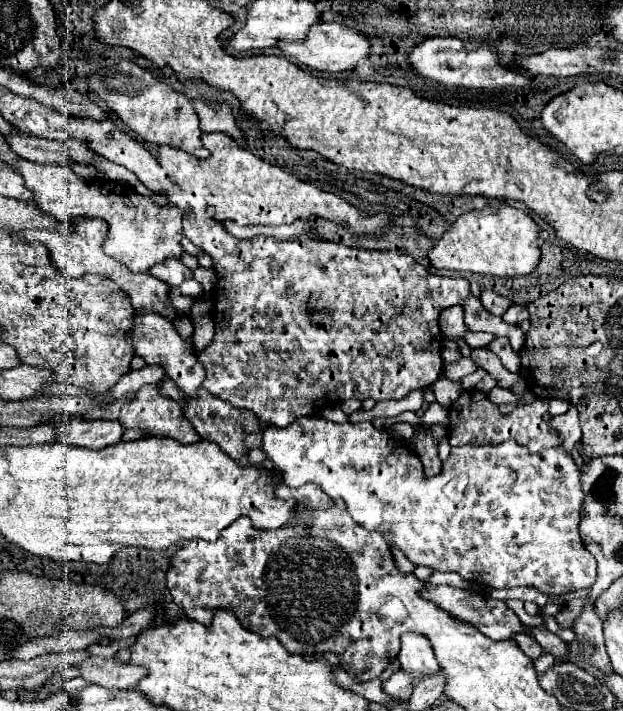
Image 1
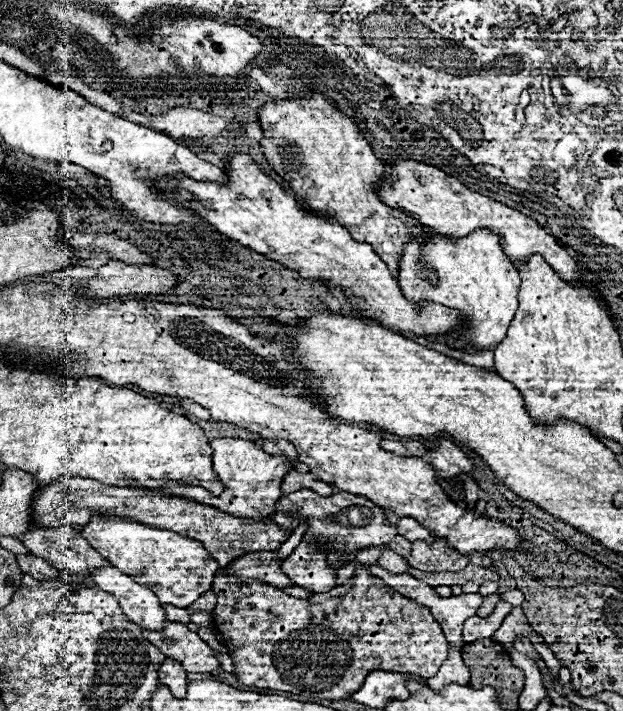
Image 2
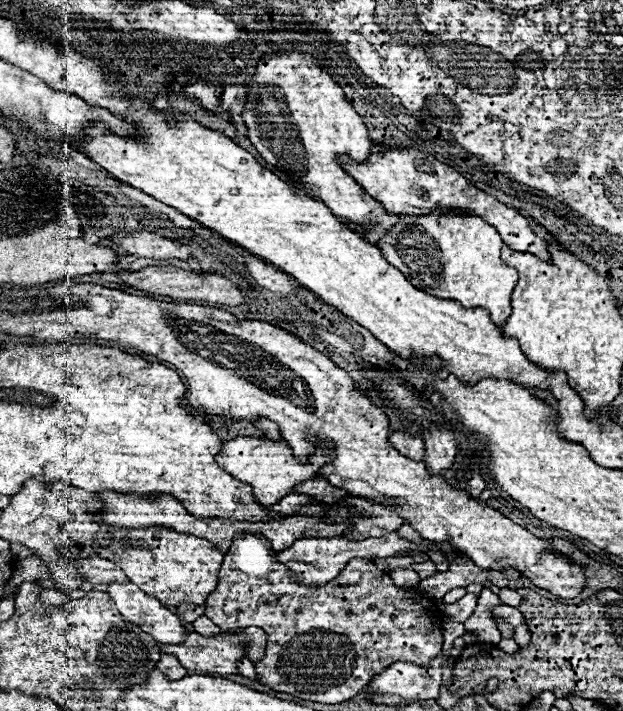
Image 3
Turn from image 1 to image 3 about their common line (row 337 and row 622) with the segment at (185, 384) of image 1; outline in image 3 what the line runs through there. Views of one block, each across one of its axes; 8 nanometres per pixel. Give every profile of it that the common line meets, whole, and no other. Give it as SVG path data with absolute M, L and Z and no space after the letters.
M112 582L108 584L108 594L116 602L118 610L128 622L142 628L154 640L162 644L180 644L184 640L186 628L180 624L178 616L160 604L160 600L142 592L134 582Z

